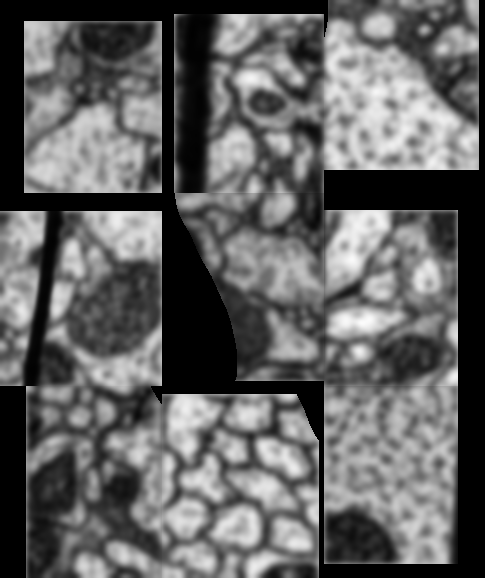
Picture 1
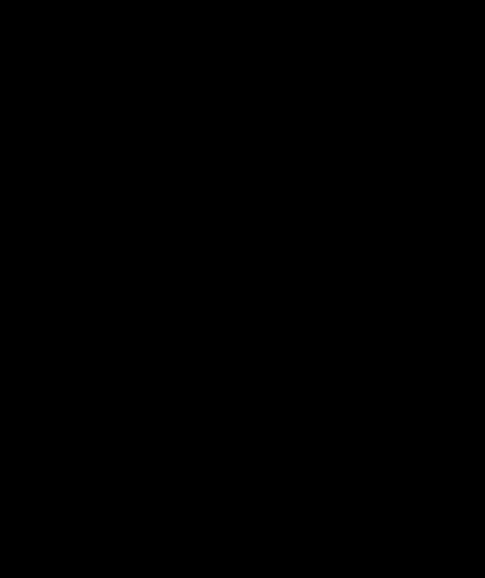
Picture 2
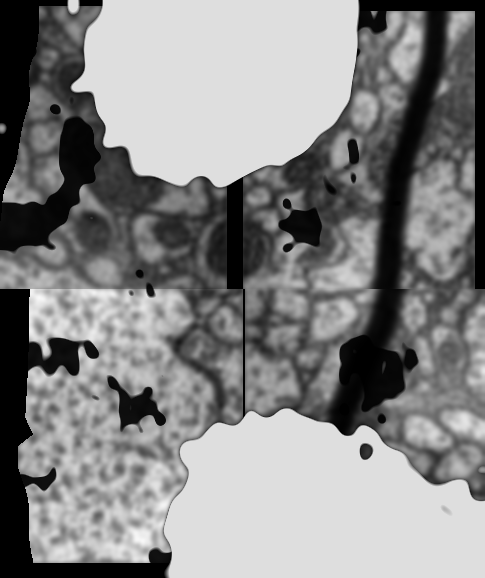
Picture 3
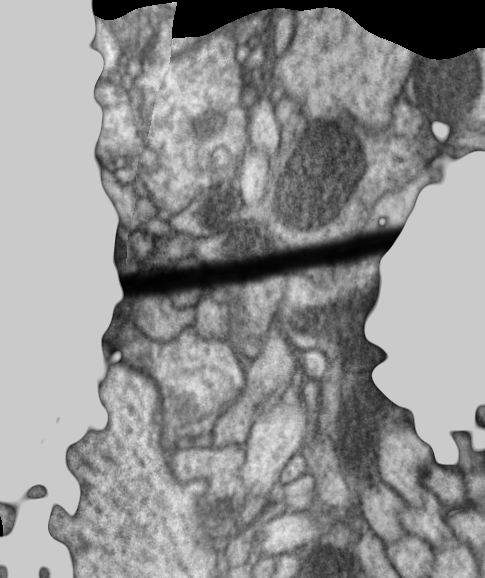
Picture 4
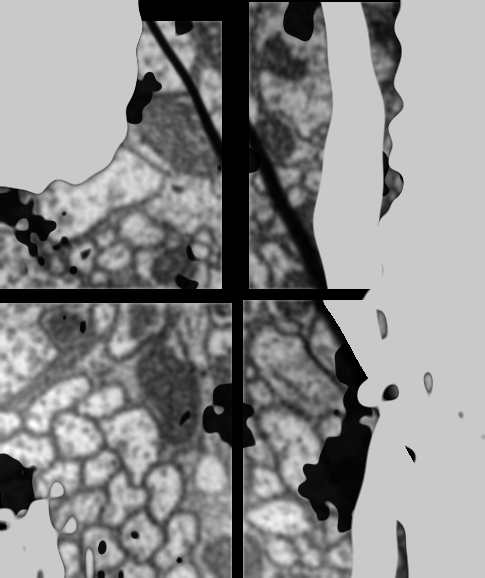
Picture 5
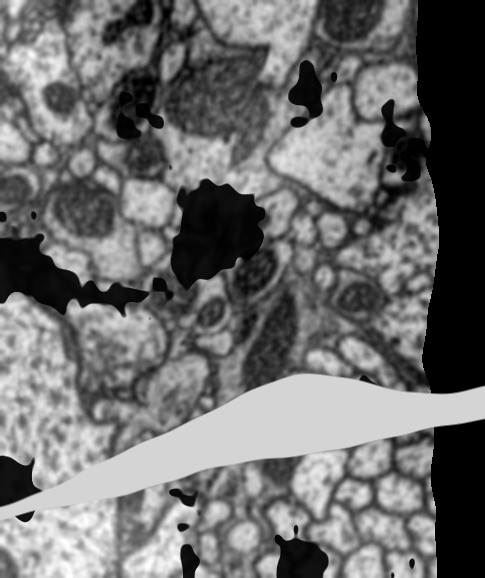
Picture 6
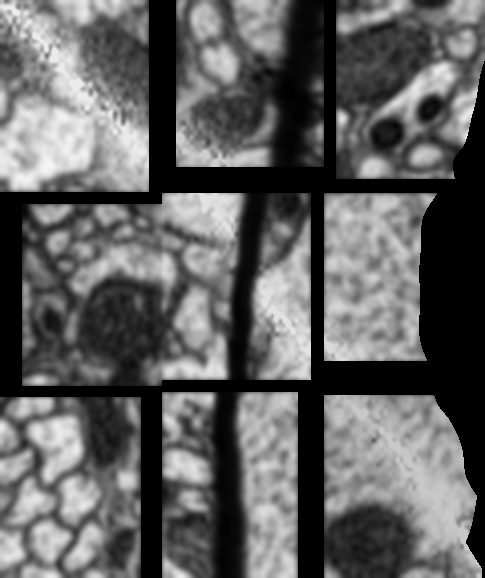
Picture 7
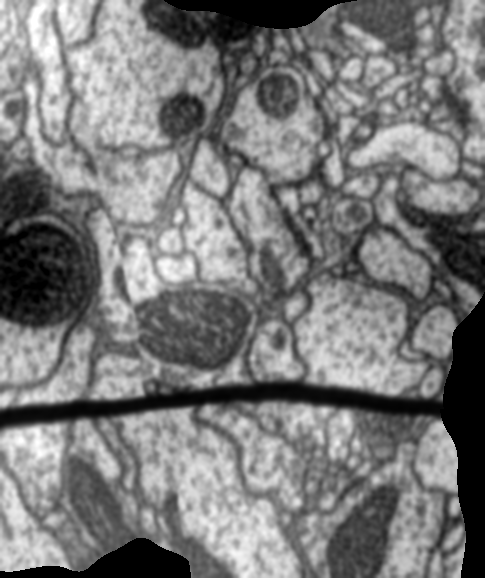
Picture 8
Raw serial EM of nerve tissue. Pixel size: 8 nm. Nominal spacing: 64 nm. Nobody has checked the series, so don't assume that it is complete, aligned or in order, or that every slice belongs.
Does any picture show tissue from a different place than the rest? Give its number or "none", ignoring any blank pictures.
8

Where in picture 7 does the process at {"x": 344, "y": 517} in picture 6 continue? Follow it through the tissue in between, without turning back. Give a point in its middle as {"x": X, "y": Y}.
{"x": 31, "y": 504}

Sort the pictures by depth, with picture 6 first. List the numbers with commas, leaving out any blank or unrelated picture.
6, 5, 1, 4, 3, 7

